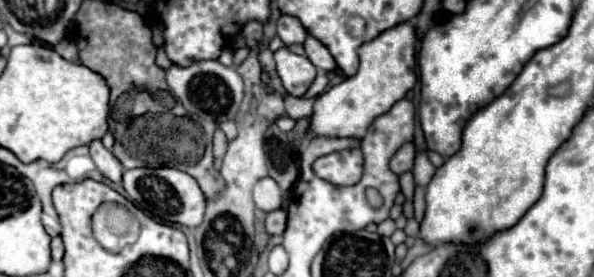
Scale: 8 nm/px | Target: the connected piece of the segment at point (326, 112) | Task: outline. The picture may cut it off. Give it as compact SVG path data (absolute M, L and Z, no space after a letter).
M398 24L378 38L360 46L360 68L354 76L346 78L338 86L322 92L314 102L314 112L310 118L308 136L324 136L324 138L362 138L368 126L382 114L386 114L398 100L406 96L406 92L416 84L414 74L414 44L416 32L406 24Z

